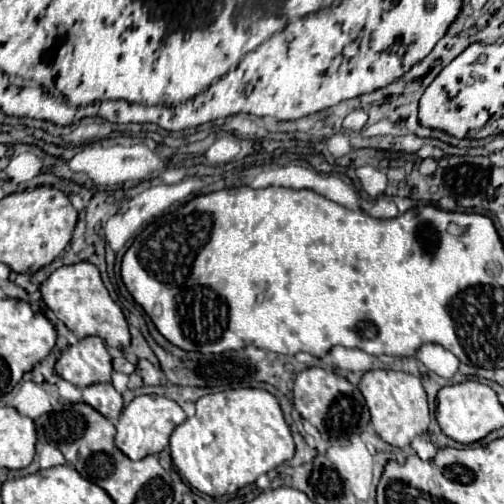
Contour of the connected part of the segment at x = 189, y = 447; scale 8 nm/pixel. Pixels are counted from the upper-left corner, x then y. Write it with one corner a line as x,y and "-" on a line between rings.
265,389
211,393
201,397
195,409
191,419
173,429
169,447
175,469
201,493
211,497
235,493
295,455
291,429
283,419
279,401

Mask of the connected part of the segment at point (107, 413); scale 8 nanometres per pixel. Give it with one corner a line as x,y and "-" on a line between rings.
97,383
97,385
85,387
83,389
83,401
111,421
115,421
123,409
123,399
113,389
111,383

